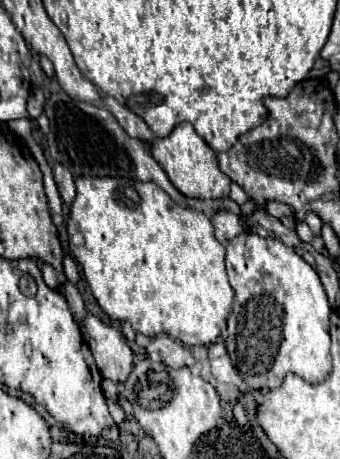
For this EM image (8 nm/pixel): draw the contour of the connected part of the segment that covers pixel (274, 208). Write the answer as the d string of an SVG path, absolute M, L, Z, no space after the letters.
M268 200L262 208L266 208L268 214L272 214L272 216L276 216L276 218L280 218L282 214L286 214L286 216L292 216L292 214L294 214L294 210L292 210L290 206L280 204L280 202L276 202L276 200Z

